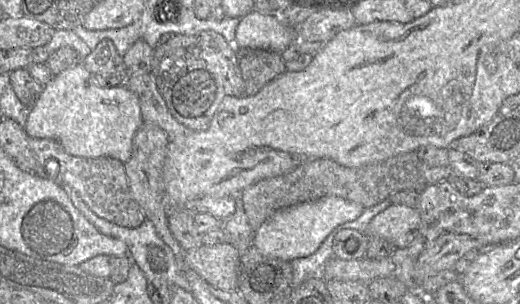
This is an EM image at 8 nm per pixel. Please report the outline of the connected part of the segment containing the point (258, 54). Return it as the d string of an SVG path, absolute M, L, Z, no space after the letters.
M236 48L237 63L245 85L244 95L253 96L286 72L281 53L260 48Z

